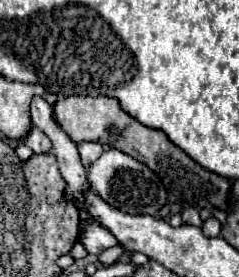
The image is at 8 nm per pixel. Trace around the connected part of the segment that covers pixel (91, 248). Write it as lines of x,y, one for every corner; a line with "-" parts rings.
85,223
85,227
81,227
81,233
83,233
81,243
87,247
87,251
91,255
99,255
109,247
119,245
119,241
115,239
115,235
109,229
95,225
95,223

